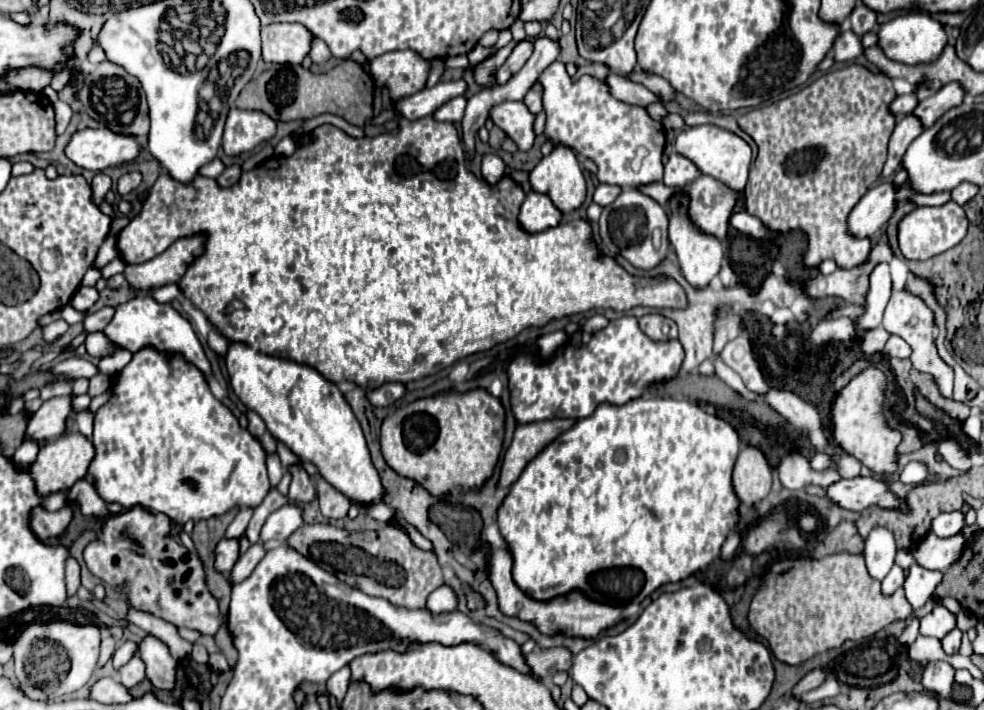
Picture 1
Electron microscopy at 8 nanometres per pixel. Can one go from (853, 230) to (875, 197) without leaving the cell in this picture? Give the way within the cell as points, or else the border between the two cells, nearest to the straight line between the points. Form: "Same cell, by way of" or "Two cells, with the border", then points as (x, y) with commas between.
Same cell, by way of (854, 227)

